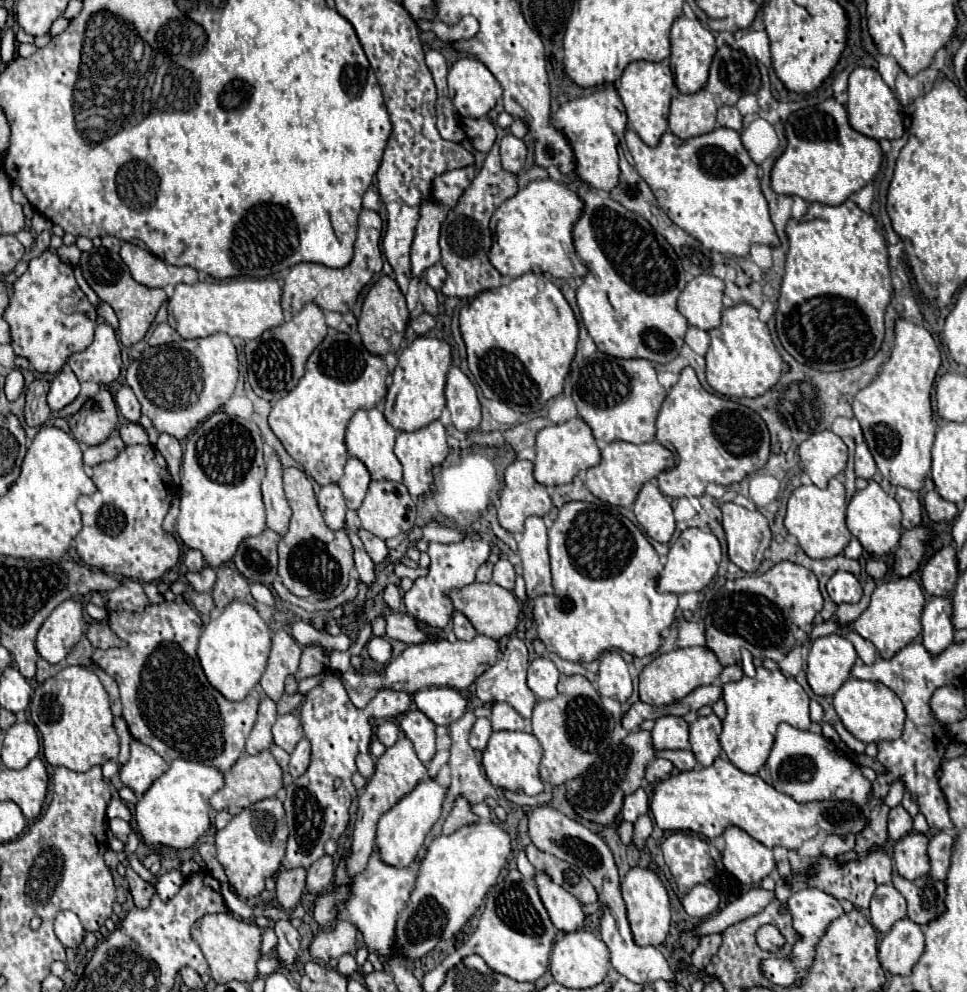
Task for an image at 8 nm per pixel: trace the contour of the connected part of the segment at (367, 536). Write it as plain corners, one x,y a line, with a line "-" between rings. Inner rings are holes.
359,529
357,535
359,535
359,539
363,541
365,551
367,551
369,557
373,559
373,563
375,563
375,565
383,563
385,557
387,557
387,545
385,545
385,541
379,539
379,537
375,537
373,533
369,533
369,531
365,531
365,529

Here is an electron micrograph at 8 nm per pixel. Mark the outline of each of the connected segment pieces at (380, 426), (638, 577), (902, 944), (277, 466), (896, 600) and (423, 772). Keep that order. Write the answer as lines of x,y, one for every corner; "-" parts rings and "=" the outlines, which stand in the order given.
359,409
353,419
349,421
347,427
347,435
345,435
345,443
347,443
347,451
353,457
359,457
359,461
363,461
371,473
373,479
391,479
391,481
401,481
403,473
401,473
401,463
393,453
393,445
395,445
395,437
397,431
387,423
385,415
379,409
=
571,501
571,505
559,509
559,515
549,529
549,555
553,593
539,595
533,601
535,629
547,651
567,661
591,663
603,651
611,649
645,657
661,647
663,629
677,617
677,595
657,593
657,577
663,571
663,565
647,537
627,517
609,505
=
899,919
879,943
879,961
891,975
911,973
911,965
923,953
925,937
921,927
911,919
=
271,453
267,461
267,475
261,485
265,511
267,511
267,527
275,533
287,533
287,525
291,519
291,507
287,505
283,493
283,467
277,453
=
905,577
905,579
883,581
873,591
871,605
851,623
851,629
857,631
861,637
869,639
883,659
891,659
899,649
903,649
905,645
909,645
913,639
919,637
921,633
919,617
923,605
925,605
925,597
915,579
=
401,733
397,743
393,747
387,747
385,753
377,759
375,765
375,773
369,779
369,783
365,785
363,795
359,797
359,809
357,809
357,821
355,821
355,831
353,831
353,853
347,861
349,865
349,873
361,873
369,861
369,855
375,847
375,831
377,831
377,823
379,817
383,813
387,813
387,809
391,809
391,805
395,805
395,801
399,801
399,797
405,797
419,781
423,781
427,777
427,769
425,765
419,761
413,743

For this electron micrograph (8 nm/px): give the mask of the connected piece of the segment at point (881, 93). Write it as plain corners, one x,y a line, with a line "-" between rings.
857,67
849,75
849,101
847,101
847,113
849,123
855,131
871,137
871,139
899,139
904,135
903,117
901,117
901,105
895,99
893,91
887,87
887,83
881,79
881,75
871,67

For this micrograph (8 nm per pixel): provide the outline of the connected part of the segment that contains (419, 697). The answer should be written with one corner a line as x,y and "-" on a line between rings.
429,687
413,695
413,703
435,725
451,725
467,711
467,699
457,689

